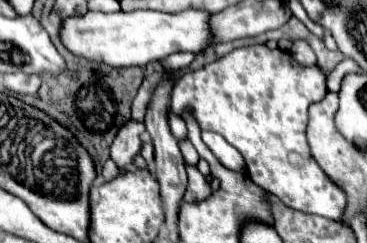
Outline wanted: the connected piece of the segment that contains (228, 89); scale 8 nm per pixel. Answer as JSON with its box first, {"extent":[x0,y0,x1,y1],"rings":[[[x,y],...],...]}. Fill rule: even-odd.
{"extent":[172,45,346,221],"rings":[[[252,45],[240,47],[198,71],[184,73],[178,79],[178,85],[172,89],[172,111],[174,115],[182,117],[184,111],[192,109],[198,127],[202,131],[214,131],[222,135],[232,147],[236,147],[246,161],[248,177],[264,191],[276,195],[284,205],[302,213],[342,221],[342,215],[346,211],[346,195],[336,183],[332,183],[332,179],[328,179],[328,175],[312,159],[306,141],[308,107],[324,99],[324,95],[326,73],[318,65],[304,67],[288,51],[268,49],[266,45]]]}

